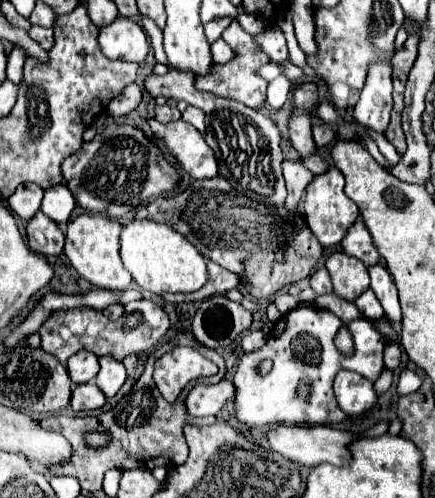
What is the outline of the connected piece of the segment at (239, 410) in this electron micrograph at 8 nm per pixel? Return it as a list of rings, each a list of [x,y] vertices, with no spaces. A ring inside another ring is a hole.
[[[304,307],[304,309],[292,309],[290,313],[286,313],[282,319],[278,319],[278,323],[274,325],[274,337],[266,339],[266,345],[254,353],[246,353],[242,355],[236,375],[234,375],[234,383],[236,383],[236,417],[238,421],[242,421],[248,427],[264,427],[268,423],[292,423],[292,425],[300,425],[300,423],[308,423],[308,425],[330,425],[330,423],[342,423],[348,417],[336,407],[336,399],[332,393],[332,383],[338,371],[342,369],[350,369],[356,371],[358,375],[376,381],[380,377],[380,373],[384,371],[384,361],[382,361],[382,351],[388,345],[388,337],[384,333],[378,331],[376,323],[370,319],[354,319],[350,323],[346,323],[352,341],[354,341],[354,353],[352,355],[342,355],[336,345],[334,345],[334,337],[338,333],[338,329],[344,327],[344,323],[330,311],[326,309],[314,309],[314,307]],[[264,359],[272,359],[274,367],[268,375],[260,375],[256,371],[258,363],[262,363]]]

